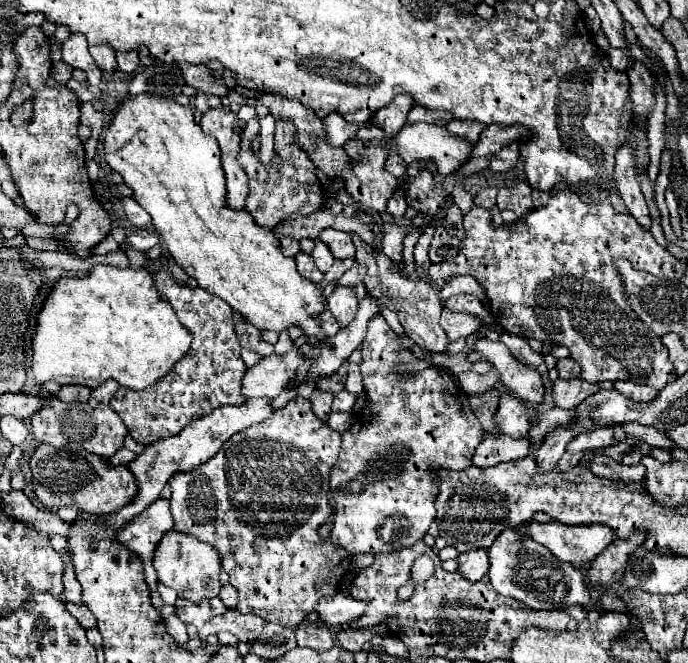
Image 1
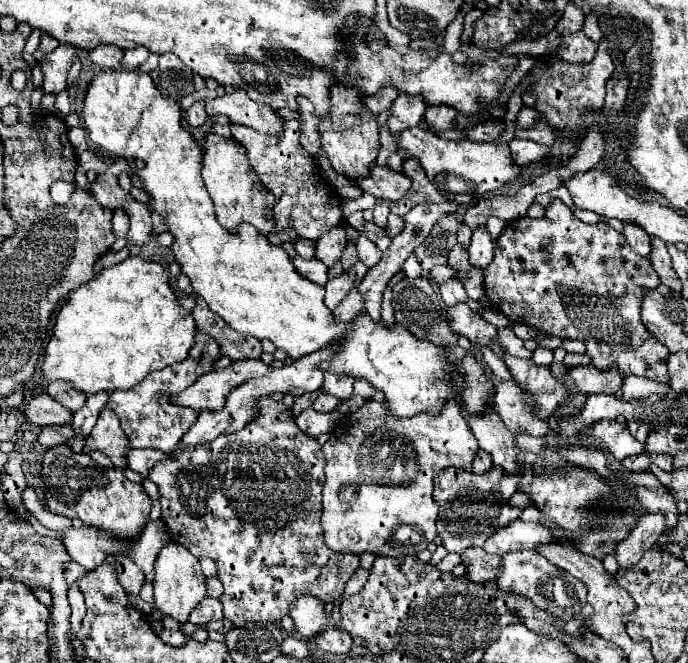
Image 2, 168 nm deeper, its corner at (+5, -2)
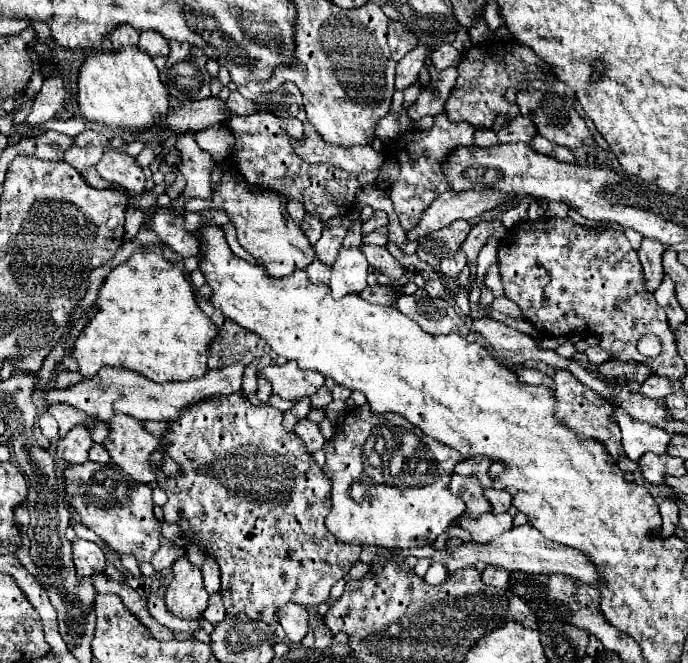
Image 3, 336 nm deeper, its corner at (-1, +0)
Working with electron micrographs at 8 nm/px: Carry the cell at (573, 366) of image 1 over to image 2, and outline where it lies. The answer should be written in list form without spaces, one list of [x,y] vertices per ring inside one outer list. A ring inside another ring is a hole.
[[[568,353],[564,357],[564,365],[566,367],[578,367],[578,365],[590,365],[590,357],[588,355],[578,355],[578,353]]]

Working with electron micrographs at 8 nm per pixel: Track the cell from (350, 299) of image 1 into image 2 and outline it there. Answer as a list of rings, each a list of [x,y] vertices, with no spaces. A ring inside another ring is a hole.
[[[350,269],[350,271],[344,271],[340,277],[336,277],[336,279],[330,279],[328,283],[326,283],[326,299],[324,299],[324,303],[326,303],[326,307],[328,309],[334,309],[334,307],[338,307],[340,305],[340,301],[352,291],[352,287],[354,287],[354,269]]]

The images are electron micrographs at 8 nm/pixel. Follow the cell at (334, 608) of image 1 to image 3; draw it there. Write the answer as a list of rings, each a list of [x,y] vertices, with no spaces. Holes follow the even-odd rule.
[[[284,605],[276,611],[276,619],[282,625],[286,639],[300,643],[308,633],[308,611],[302,605]]]

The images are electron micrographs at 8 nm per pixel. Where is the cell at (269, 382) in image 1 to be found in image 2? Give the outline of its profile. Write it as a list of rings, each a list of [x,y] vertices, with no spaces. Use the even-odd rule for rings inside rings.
[[[242,359],[234,361],[224,369],[214,369],[202,375],[192,387],[174,397],[174,403],[184,407],[194,407],[196,411],[218,411],[224,407],[226,397],[238,385],[272,373],[272,367],[260,359]]]

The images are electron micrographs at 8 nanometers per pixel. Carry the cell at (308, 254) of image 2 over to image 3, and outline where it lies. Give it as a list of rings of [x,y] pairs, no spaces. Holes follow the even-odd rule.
[[[306,213],[306,215],[304,215],[304,221],[300,223],[300,229],[302,229],[302,233],[312,241],[312,245],[316,245],[316,241],[320,239],[320,233],[322,233],[322,223],[320,223],[318,217]]]

